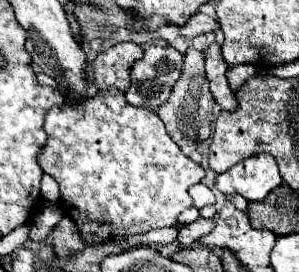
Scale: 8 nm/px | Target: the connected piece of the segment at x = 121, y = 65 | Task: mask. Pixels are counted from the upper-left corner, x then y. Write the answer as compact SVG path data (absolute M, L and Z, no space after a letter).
M120 43L96 57L92 63L94 83L100 89L118 87L126 91L130 87L130 67L142 57L142 49L136 43Z

